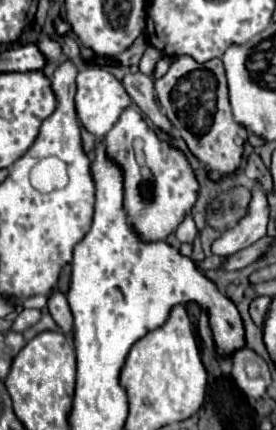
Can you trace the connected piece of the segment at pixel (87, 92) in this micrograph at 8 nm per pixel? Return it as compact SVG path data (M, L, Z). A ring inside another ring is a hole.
M86 68L86 70L78 72L76 84L78 84L78 90L76 90L76 112L78 112L78 118L80 118L82 126L94 136L104 136L114 126L114 122L118 120L120 112L126 106L130 106L128 92L124 90L122 82L118 82L104 68Z

